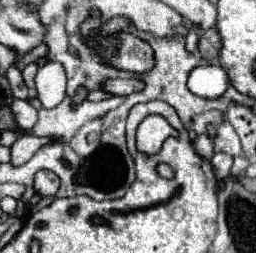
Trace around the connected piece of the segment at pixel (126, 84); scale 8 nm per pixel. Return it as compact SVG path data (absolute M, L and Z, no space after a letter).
M105 79L101 89L109 95L119 95L119 97L125 97L125 95L131 95L135 91L141 91L143 89L143 81L139 79Z

